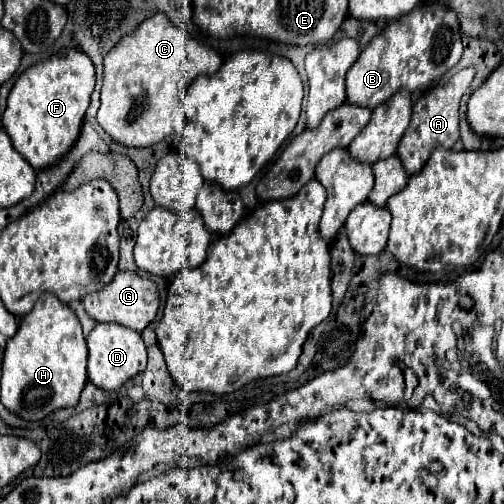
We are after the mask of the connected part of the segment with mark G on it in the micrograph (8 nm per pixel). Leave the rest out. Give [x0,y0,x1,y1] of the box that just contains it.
[83,272,159,332]

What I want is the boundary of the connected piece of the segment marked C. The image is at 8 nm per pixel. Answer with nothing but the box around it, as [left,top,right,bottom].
[97,14,223,148]

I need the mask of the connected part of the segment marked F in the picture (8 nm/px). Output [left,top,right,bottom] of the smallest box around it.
[1,48,95,172]

